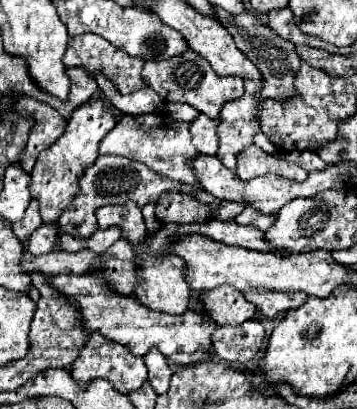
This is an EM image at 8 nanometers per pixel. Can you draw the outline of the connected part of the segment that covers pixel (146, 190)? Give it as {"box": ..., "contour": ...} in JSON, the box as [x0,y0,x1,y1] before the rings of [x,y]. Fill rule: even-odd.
{"box":[59,156,243,240],"contour":[[[99,156],[95,160],[93,166],[89,166],[89,170],[85,172],[85,178],[81,178],[81,194],[77,194],[77,202],[73,202],[73,206],[69,206],[69,210],[61,216],[61,222],[59,226],[63,228],[65,234],[73,236],[73,238],[79,238],[79,240],[87,240],[97,228],[97,218],[95,218],[95,212],[101,208],[101,206],[107,206],[107,204],[123,204],[127,200],[133,200],[139,208],[143,208],[145,204],[155,204],[159,202],[161,194],[165,192],[179,192],[179,194],[187,194],[187,196],[195,196],[201,204],[209,206],[213,210],[213,216],[217,214],[219,210],[219,220],[233,220],[243,208],[241,204],[235,204],[235,202],[225,202],[225,200],[217,200],[213,198],[209,192],[201,190],[201,188],[193,188],[193,186],[185,186],[181,182],[175,182],[175,180],[169,180],[169,178],[163,178],[159,174],[155,174],[153,170],[149,170],[145,164],[141,162],[133,162],[129,158],[123,158],[123,156]]]}

